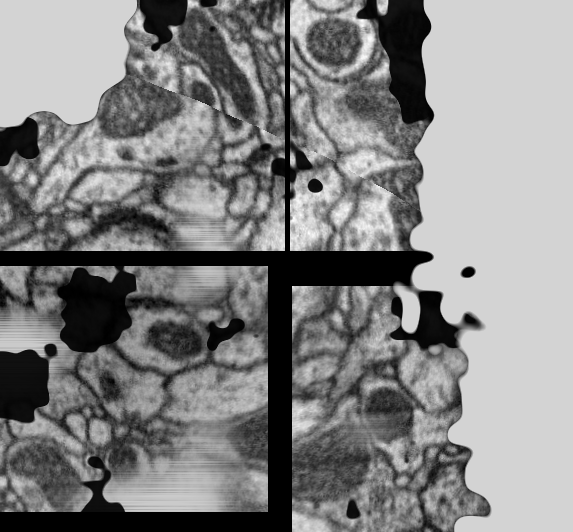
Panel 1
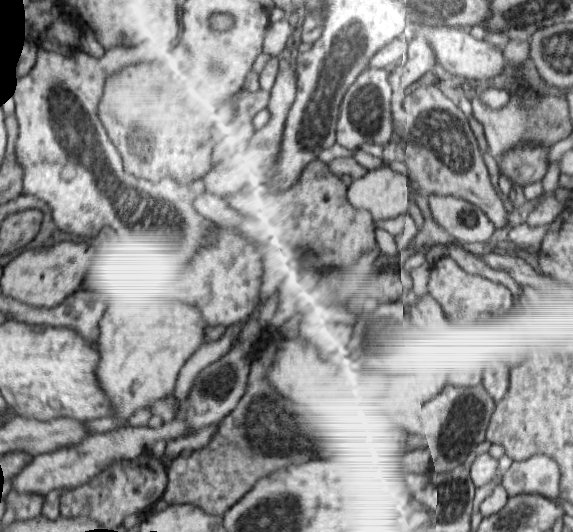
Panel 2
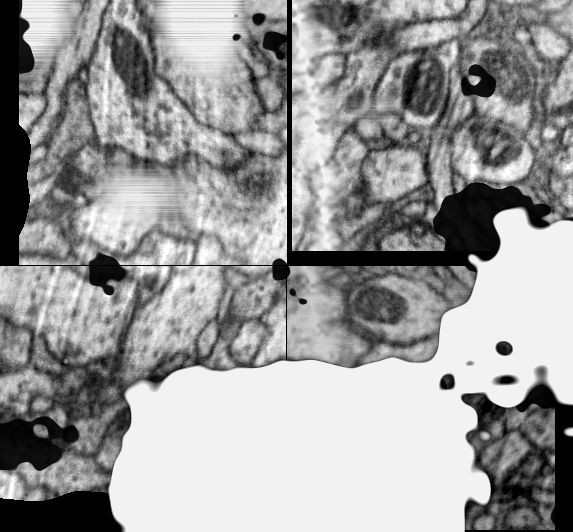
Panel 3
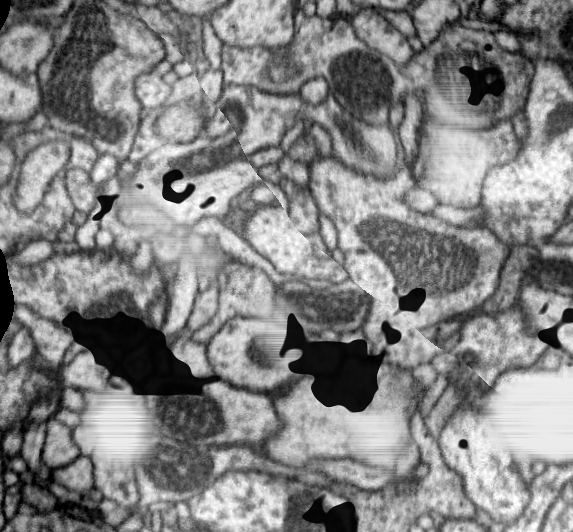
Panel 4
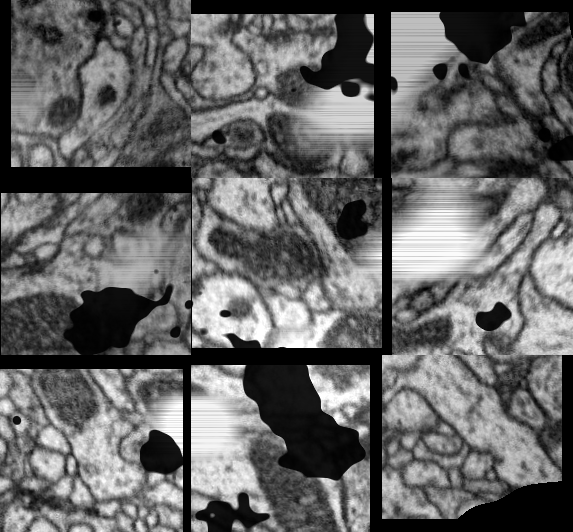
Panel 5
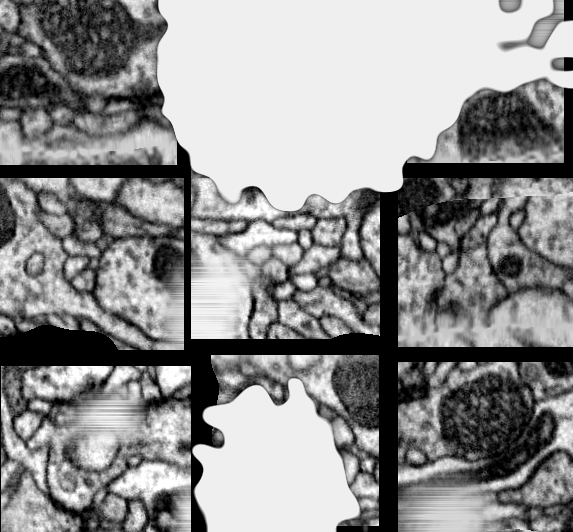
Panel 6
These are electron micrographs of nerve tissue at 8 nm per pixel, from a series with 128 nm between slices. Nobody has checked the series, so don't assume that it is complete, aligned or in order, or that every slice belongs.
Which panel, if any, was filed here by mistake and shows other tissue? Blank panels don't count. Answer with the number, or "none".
none

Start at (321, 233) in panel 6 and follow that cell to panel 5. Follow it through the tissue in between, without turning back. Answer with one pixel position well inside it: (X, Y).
(364, 468)

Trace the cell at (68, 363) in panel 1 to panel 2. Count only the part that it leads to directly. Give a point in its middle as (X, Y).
(494, 376)

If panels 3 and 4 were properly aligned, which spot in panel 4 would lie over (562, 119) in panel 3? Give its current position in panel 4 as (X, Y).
(99, 141)

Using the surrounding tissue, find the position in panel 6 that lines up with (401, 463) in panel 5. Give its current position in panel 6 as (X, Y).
(311, 293)

